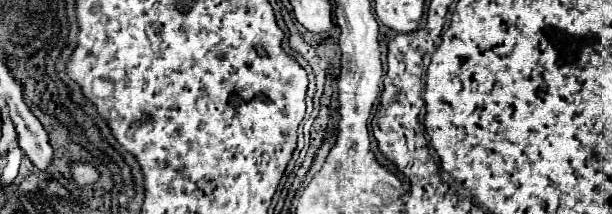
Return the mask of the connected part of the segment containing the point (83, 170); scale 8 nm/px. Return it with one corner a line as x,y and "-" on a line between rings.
72,160
70,164
70,174
78,186
92,186
100,178
98,168
94,168
90,162
76,162
76,160

